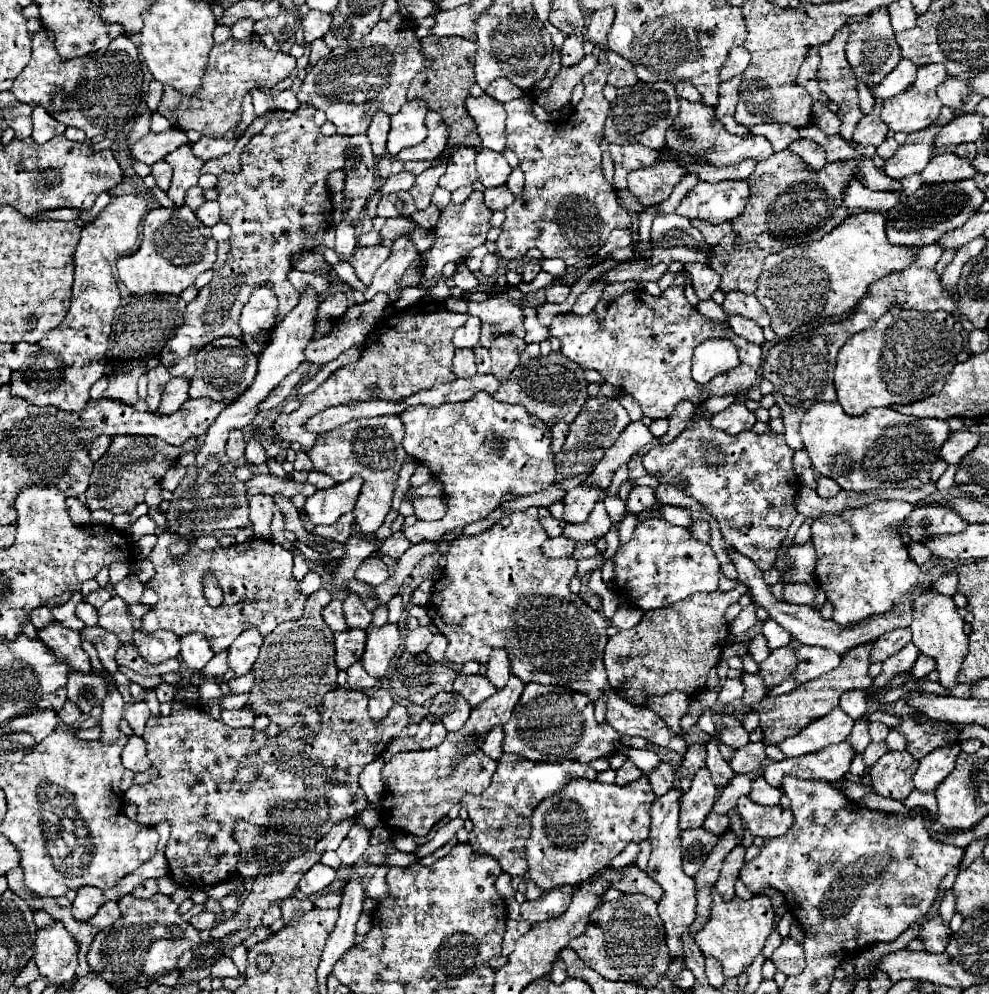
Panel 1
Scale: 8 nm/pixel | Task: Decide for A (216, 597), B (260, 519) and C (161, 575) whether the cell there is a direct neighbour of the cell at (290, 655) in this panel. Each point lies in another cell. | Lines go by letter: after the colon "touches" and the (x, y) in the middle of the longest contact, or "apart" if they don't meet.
A: apart
B: apart
C: touches (303, 609)

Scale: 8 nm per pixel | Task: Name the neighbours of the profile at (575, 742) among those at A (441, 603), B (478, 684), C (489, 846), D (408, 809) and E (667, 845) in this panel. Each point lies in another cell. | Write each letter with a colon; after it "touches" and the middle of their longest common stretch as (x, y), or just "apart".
A: touches (562, 685)
B: apart
C: touches (545, 761)
D: touches (515, 705)
E: apart

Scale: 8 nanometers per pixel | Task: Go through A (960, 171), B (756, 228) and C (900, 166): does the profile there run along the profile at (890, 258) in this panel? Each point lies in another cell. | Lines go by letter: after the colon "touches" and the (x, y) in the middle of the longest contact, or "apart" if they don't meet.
A: apart
B: touches (797, 246)
C: apart

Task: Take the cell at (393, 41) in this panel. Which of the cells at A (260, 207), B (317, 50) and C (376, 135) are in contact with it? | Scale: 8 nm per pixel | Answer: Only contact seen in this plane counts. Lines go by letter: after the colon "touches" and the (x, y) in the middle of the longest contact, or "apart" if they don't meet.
A: touches (309, 103)
B: touches (320, 58)
C: touches (374, 115)

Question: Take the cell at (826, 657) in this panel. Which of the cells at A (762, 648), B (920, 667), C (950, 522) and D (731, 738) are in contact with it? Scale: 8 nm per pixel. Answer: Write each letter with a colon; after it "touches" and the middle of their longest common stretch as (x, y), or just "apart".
A: apart
B: apart
C: apart
D: apart

